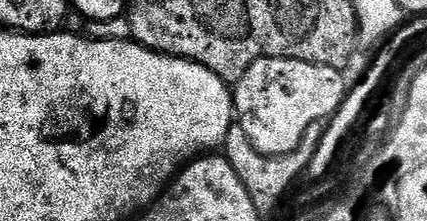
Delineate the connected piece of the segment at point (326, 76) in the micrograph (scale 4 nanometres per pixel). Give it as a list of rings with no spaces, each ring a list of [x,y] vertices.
[[[288,58],[257,60],[232,88],[236,123],[248,134],[248,142],[265,156],[283,156],[308,134],[308,126],[337,112],[346,97],[348,83],[336,68]]]

